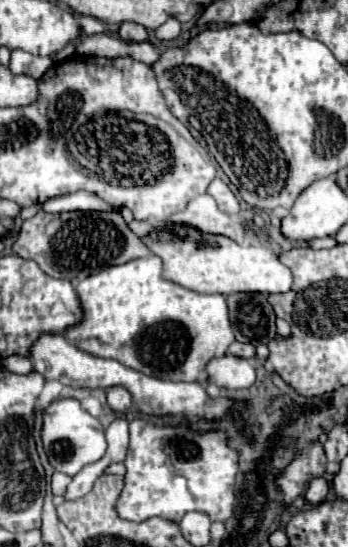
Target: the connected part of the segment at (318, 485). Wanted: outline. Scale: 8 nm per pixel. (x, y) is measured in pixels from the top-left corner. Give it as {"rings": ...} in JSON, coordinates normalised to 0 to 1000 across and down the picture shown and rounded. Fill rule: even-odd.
{"rings":[[[911,872],[911,876],[894,876],[888,887],[882,887],[882,898],[876,898],[876,912],[894,920],[894,923],[911,923],[911,920],[928,920],[945,905],[945,883],[940,876],[928,872]]]}

